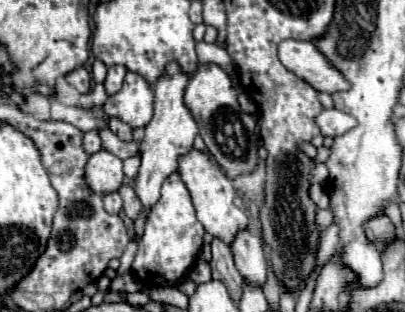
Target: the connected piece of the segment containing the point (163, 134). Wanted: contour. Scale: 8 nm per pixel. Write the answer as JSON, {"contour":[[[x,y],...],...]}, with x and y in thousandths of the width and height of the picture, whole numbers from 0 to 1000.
{"contour":[[[420,196],[405,234],[395,240],[395,253],[380,266],[380,304],[385,304],[380,375],[360,401],[360,433],[346,458],[351,529],[331,580],[331,612],[360,670],[370,670],[390,644],[405,574],[440,542],[440,503],[474,478],[479,439],[489,433],[489,401],[469,349],[459,349],[459,330],[454,330],[454,292],[459,292],[464,260],[469,260],[469,240],[454,234],[435,196]]]}

